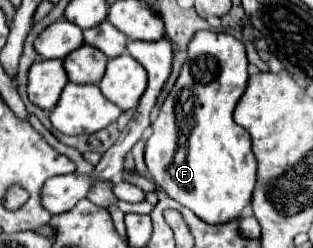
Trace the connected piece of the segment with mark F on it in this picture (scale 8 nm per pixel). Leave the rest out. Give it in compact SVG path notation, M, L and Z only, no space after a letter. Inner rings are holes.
M198 31L188 45L188 63L166 97L156 121L152 123L152 137L146 141L144 161L150 177L164 189L168 197L182 207L194 211L210 225L222 225L240 219L246 205L252 201L256 183L256 157L250 145L250 133L234 123L232 111L248 85L248 59L244 45L228 33Z

